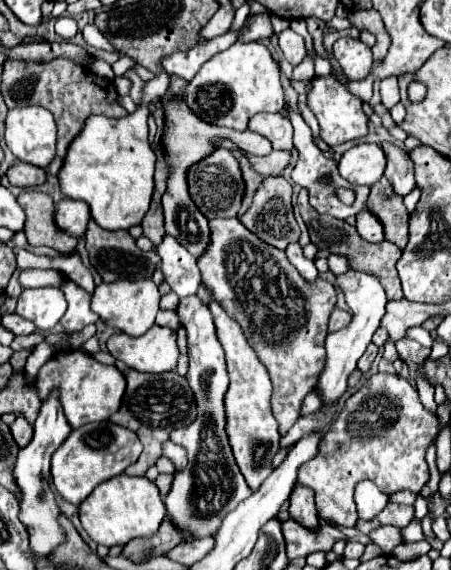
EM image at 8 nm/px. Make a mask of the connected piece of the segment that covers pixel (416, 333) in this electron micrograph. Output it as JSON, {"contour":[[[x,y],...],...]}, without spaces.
{"contour":[[[421,326],[410,328],[406,336],[408,338],[416,340],[417,342],[419,342],[420,344],[422,344],[422,346],[426,348],[431,348],[433,345],[433,338],[430,332],[428,332]]]}

